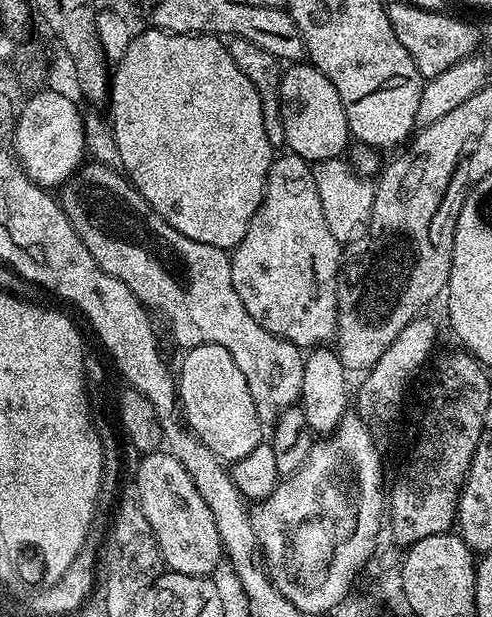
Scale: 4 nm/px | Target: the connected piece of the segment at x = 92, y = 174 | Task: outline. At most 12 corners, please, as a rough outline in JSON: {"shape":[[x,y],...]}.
{"shape":[[94,160],[61,205],[177,345],[237,360],[260,423],[300,401],[304,351],[261,328],[228,251],[181,236]]}

